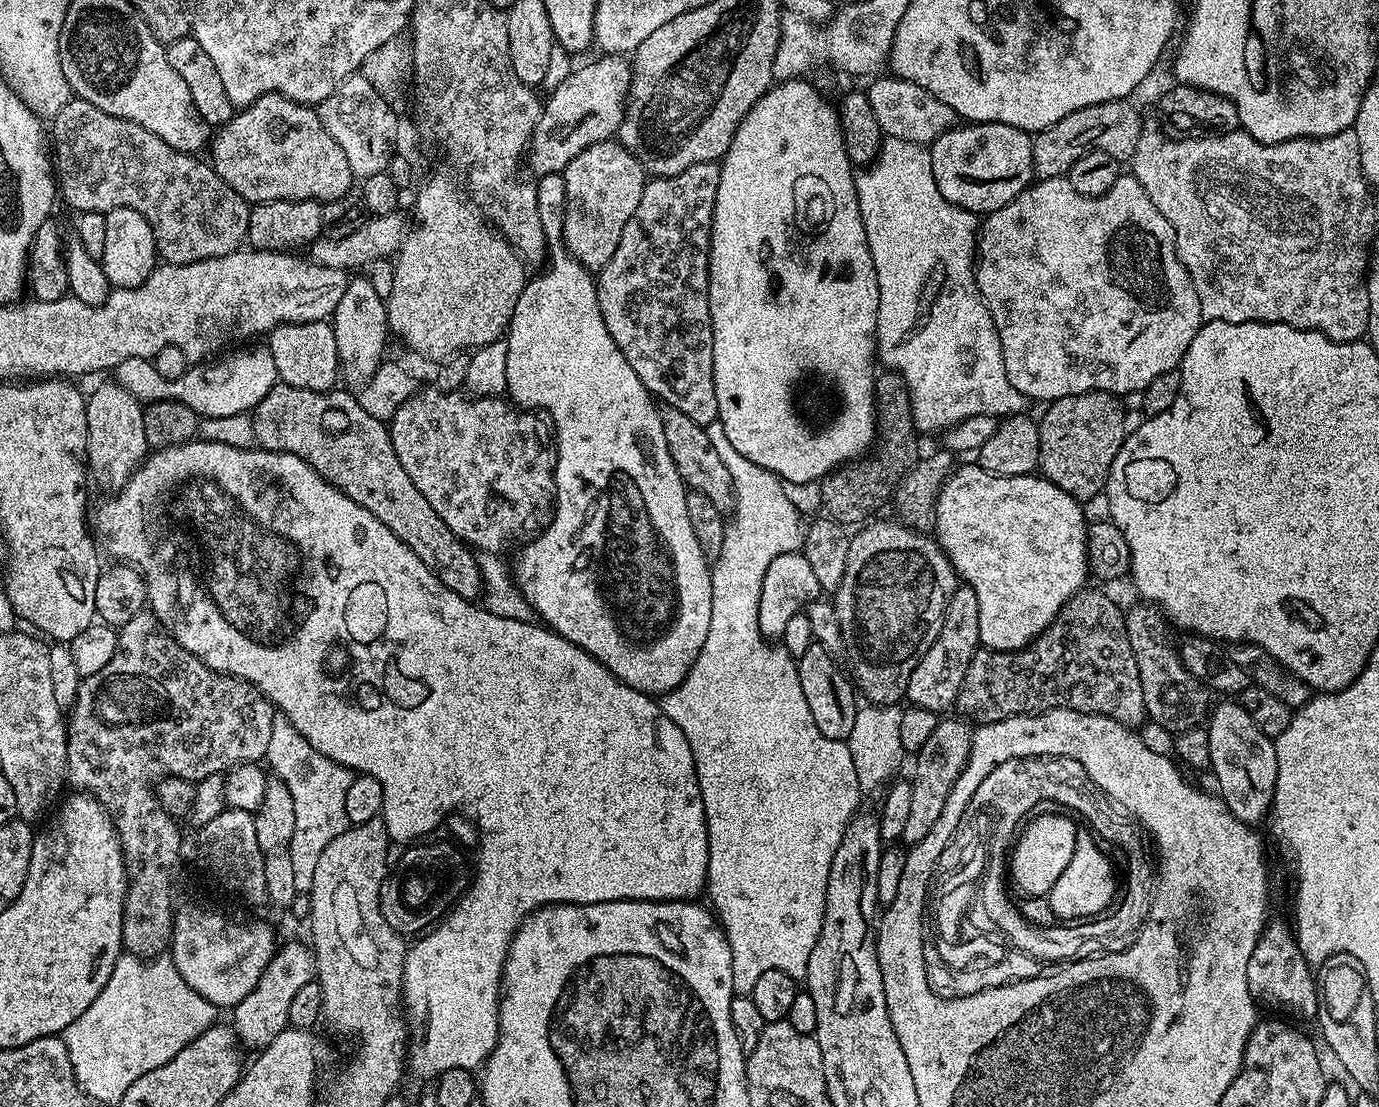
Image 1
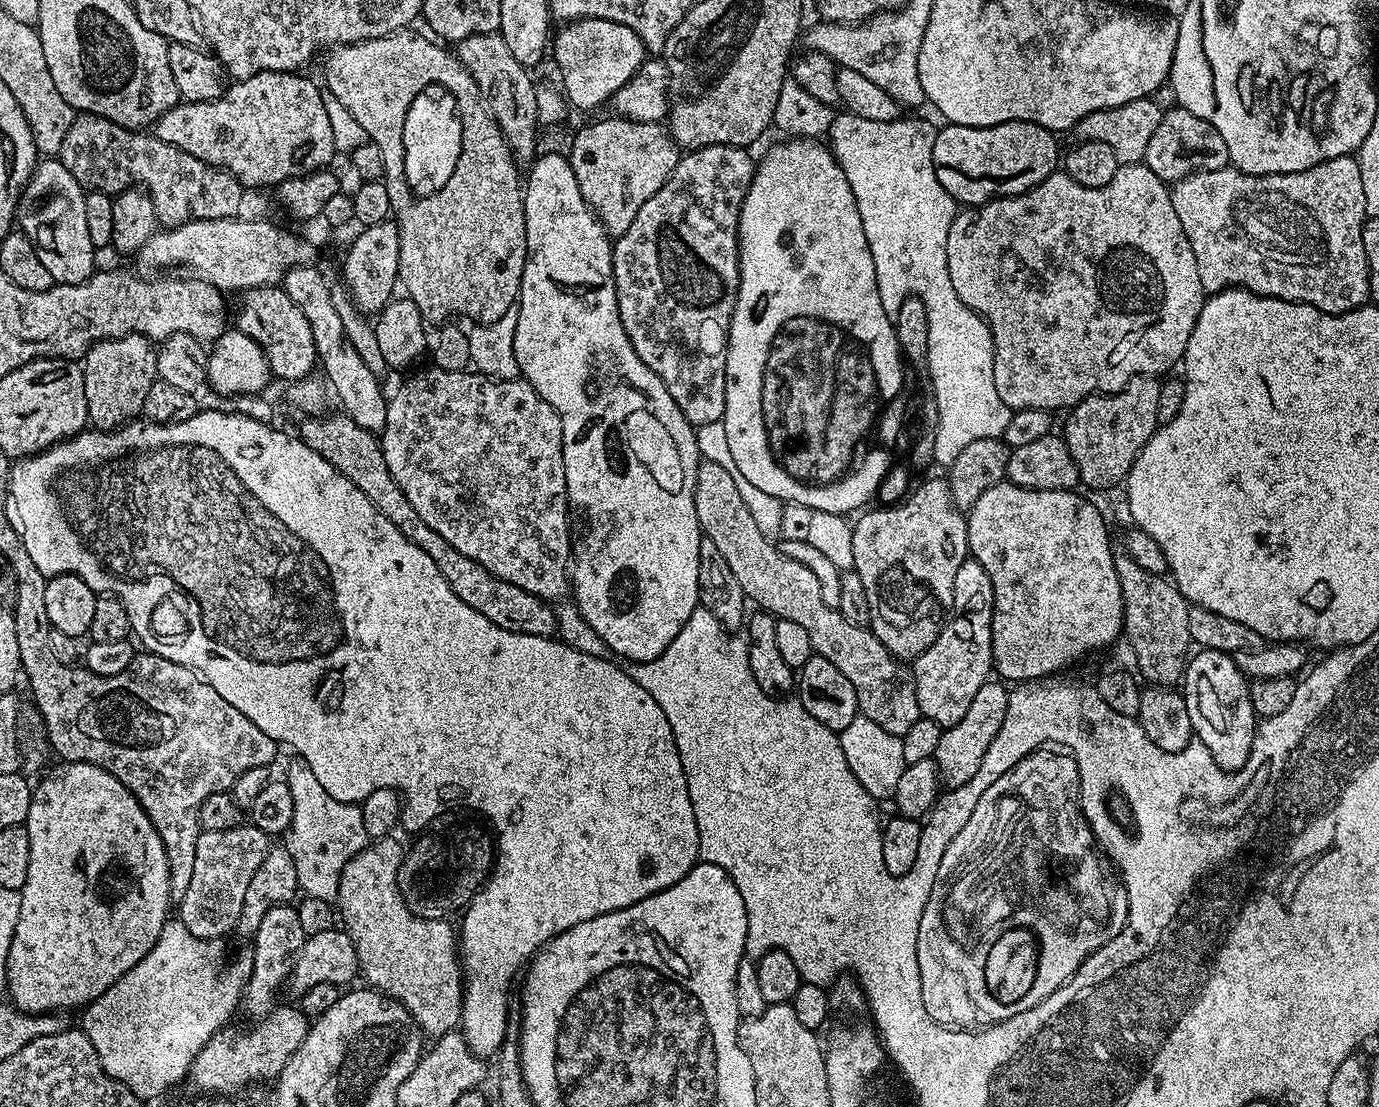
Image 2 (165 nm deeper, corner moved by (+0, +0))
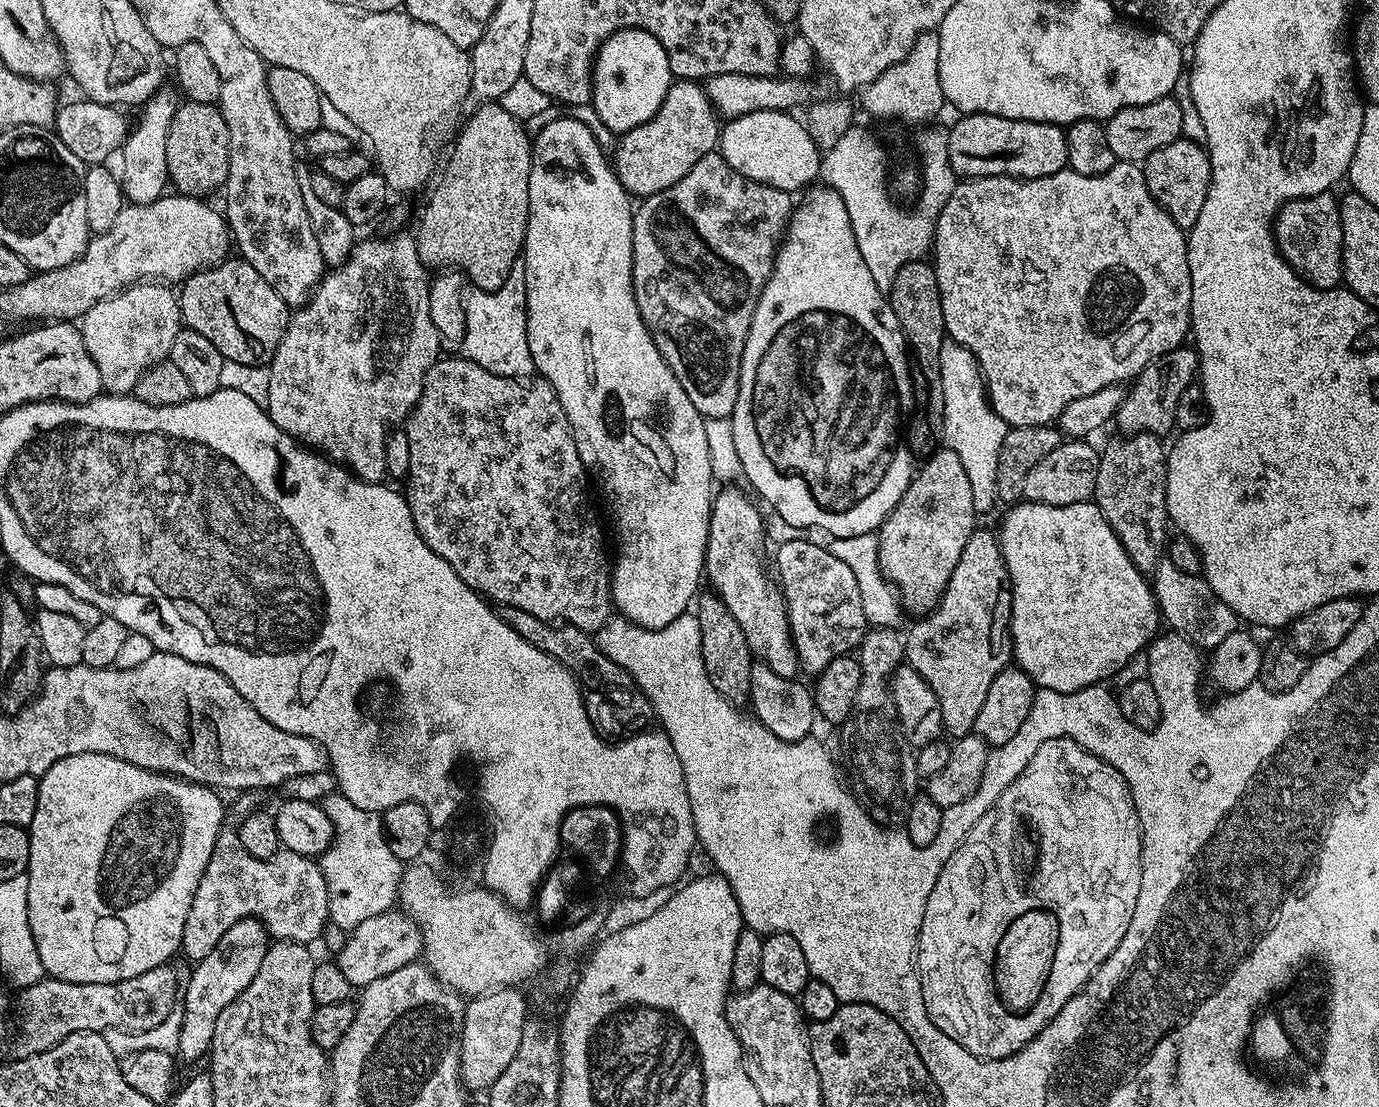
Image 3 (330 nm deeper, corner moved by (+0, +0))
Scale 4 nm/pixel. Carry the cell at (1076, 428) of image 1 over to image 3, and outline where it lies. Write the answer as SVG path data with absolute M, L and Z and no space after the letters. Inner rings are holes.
M1181 346L1154 358L1131 381L1132 389L1125 391L1122 406L1114 417L1115 427L1120 427L1124 434L1149 432L1152 436L1167 437L1167 432L1176 428L1178 398L1182 398L1186 386L1194 383L1199 371L1200 354L1192 346Z

